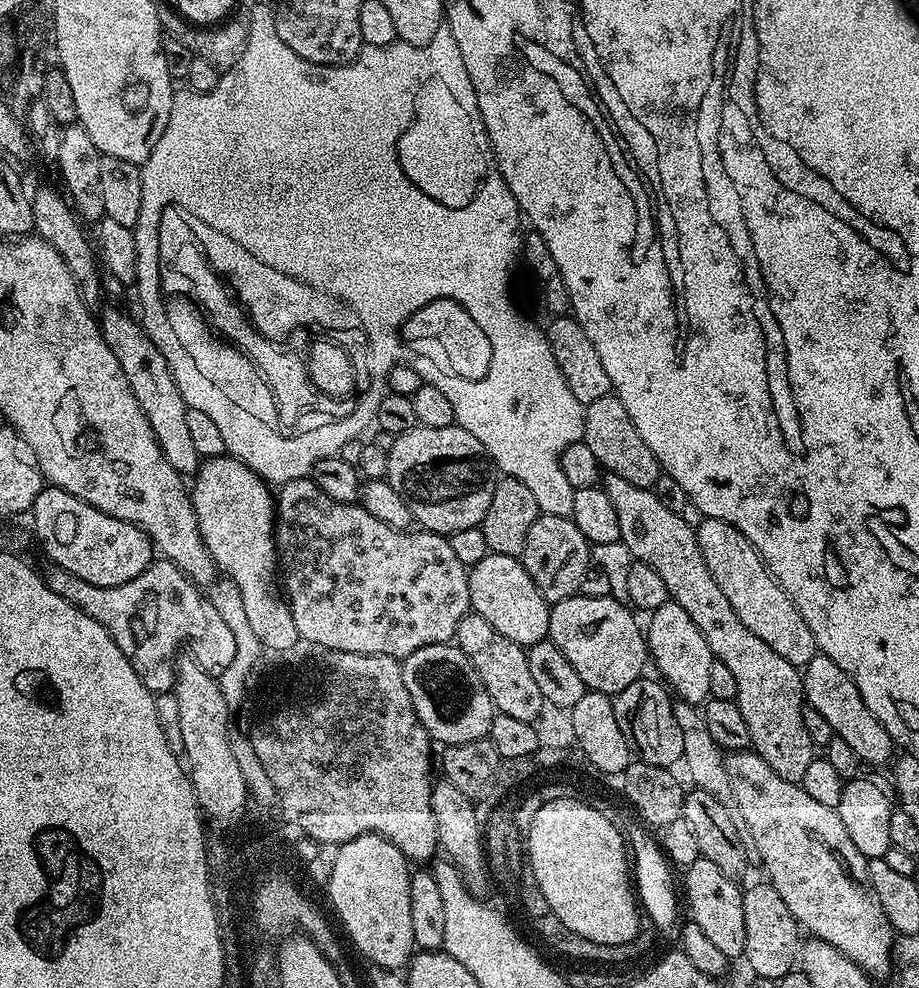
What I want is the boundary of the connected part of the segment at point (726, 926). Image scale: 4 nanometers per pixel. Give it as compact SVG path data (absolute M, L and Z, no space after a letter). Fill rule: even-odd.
M703 858L687 865L682 884L682 896L688 899L688 908L692 911L690 920L697 923L703 933L710 938L713 945L722 950L729 958L743 957L746 946L746 917L742 915L742 898L744 893L741 885L733 877L722 874L714 862Z

